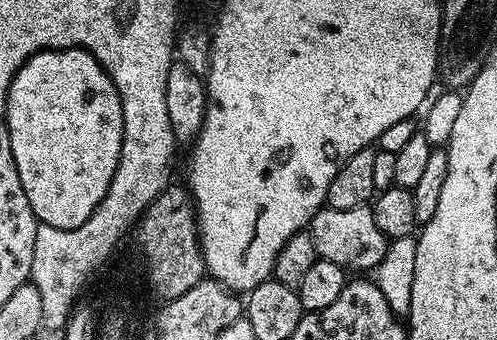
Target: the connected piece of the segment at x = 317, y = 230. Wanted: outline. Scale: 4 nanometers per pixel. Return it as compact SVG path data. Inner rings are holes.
M324 205L311 218L309 230L313 237L316 256L325 261L333 261L333 265L341 265L351 273L374 272L375 267L385 257L389 244L387 235L381 233L370 206L333 209Z

